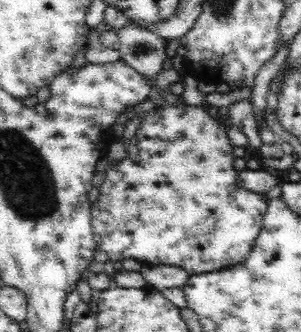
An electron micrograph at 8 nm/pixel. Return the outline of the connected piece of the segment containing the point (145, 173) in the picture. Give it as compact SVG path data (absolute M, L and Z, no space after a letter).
M182 99L177 104L170 105L164 103L162 106L147 111L130 142L131 147L127 150L127 159L120 161L120 163L104 164L106 178L104 178L104 183L99 188L100 197L90 207L97 250L107 253L112 262L122 262L123 259L135 259L140 264L145 265L177 265L185 269L189 275L220 271L243 262L248 257L248 253L255 247L256 239L262 230L264 214L267 213L269 199L267 199L265 194L253 193L238 185L239 171L234 168L233 146L230 144L230 140L228 140L227 131L228 127L226 125L220 125L218 119L208 114L206 106L186 105Z

